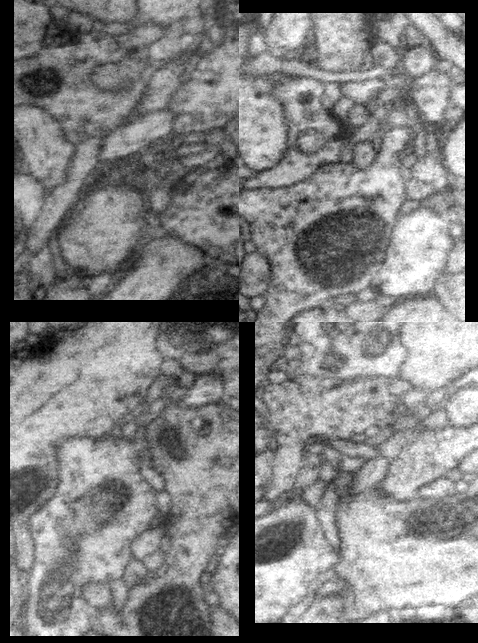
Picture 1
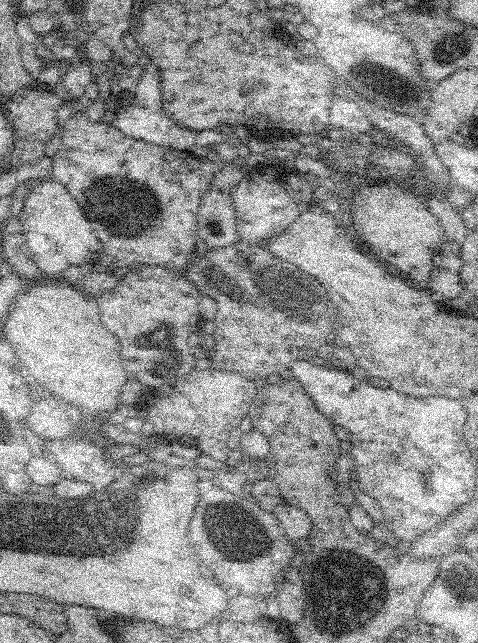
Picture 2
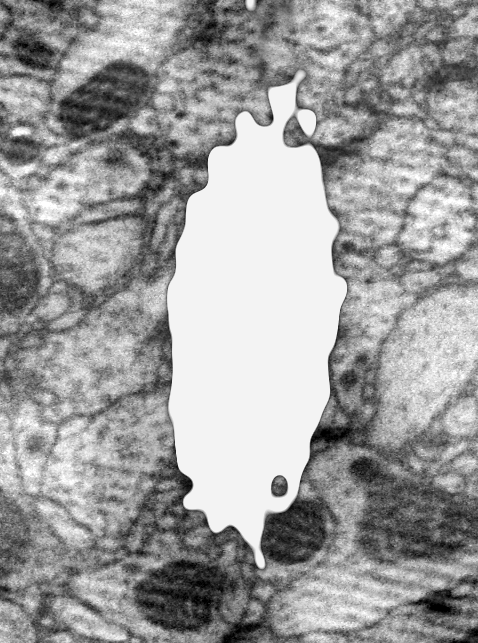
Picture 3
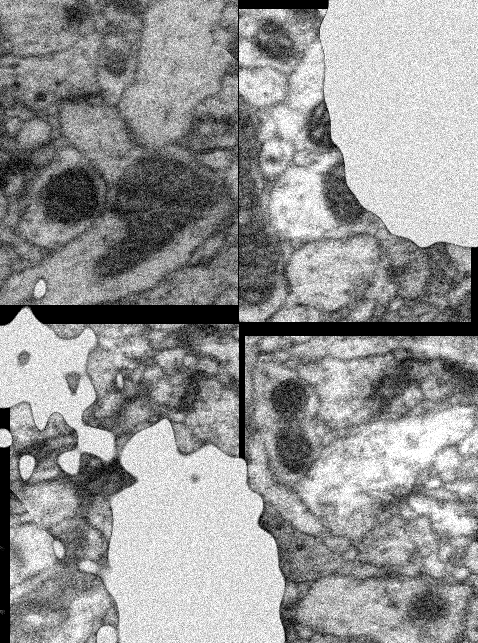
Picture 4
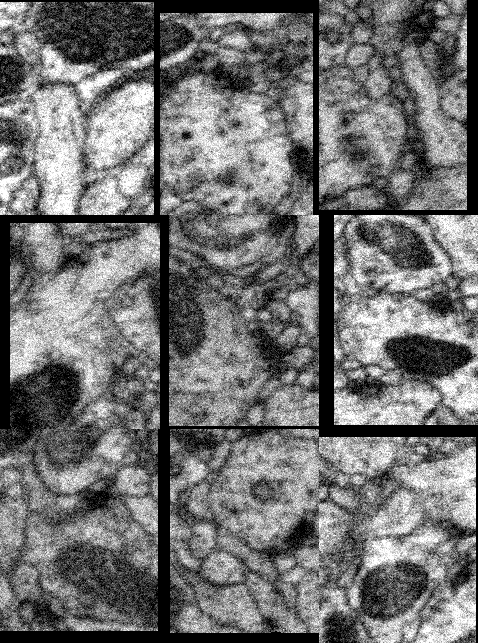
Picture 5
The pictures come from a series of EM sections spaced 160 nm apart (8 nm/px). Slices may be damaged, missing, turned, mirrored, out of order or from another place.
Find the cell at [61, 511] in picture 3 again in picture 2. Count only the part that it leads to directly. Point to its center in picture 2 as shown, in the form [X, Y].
[456, 530]

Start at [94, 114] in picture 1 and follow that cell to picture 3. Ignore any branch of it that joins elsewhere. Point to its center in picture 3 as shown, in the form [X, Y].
[39, 30]

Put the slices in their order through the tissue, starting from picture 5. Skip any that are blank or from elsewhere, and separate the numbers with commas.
5, 1, 2, 3, 4

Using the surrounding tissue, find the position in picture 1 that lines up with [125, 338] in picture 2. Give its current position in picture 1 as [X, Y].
[380, 341]

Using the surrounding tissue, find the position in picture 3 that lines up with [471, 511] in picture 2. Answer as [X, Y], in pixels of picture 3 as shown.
[51, 527]

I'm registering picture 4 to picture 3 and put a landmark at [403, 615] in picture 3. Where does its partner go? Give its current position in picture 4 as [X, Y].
[169, 282]

